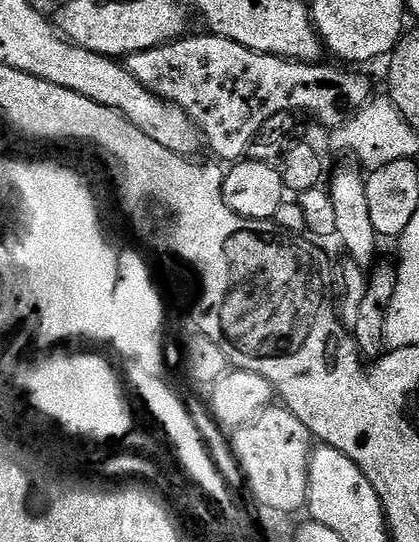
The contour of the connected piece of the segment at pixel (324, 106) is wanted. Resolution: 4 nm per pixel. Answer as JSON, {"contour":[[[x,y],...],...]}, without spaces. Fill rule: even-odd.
{"contour":[[[191,33],[159,47],[138,51],[135,55],[126,56],[125,66],[128,73],[137,77],[141,85],[145,85],[145,89],[168,103],[176,103],[195,122],[200,136],[216,155],[216,160],[242,160],[261,125],[265,125],[269,117],[286,116],[290,107],[295,111],[304,111],[311,119],[319,119],[323,127],[338,129],[344,127],[373,98],[370,81],[365,76],[358,75],[355,72],[358,70],[344,69],[342,66],[323,67],[319,63],[297,63],[293,59],[282,59],[280,55],[254,51],[220,35],[202,34]]]}

